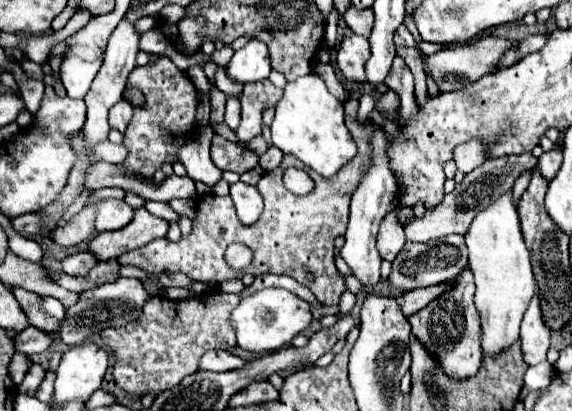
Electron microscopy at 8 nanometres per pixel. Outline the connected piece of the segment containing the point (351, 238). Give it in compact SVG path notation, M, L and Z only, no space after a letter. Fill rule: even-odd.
M376 127L370 137L370 165L358 185L358 189L352 195L350 203L350 223L346 231L346 243L340 249L342 259L352 269L352 275L366 287L374 289L380 281L380 263L382 257L376 247L376 235L382 219L398 205L398 185L396 177L390 169L390 157L388 157L388 139L386 131L382 127Z

